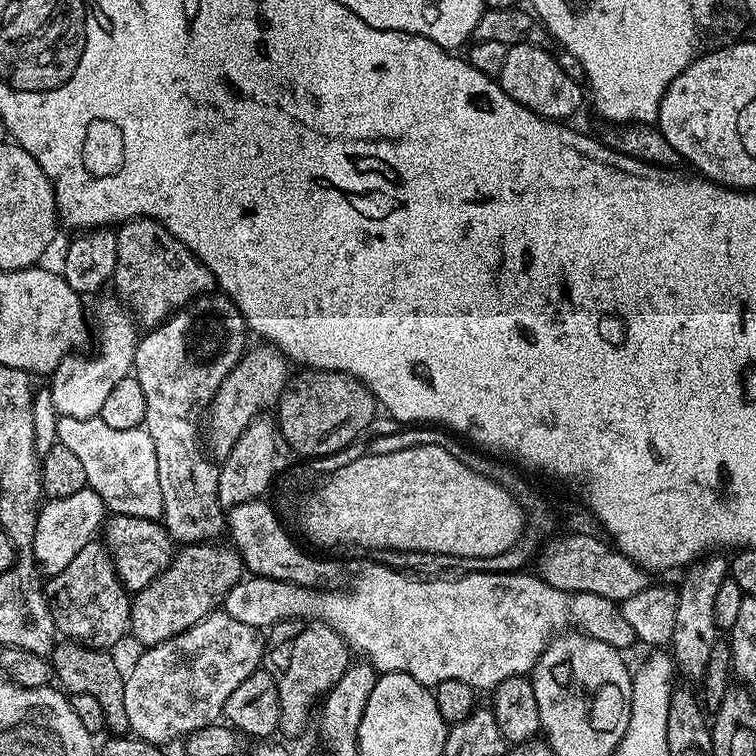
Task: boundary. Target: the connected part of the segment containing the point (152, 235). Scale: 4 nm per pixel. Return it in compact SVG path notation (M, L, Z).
M141 218L119 225L116 241L118 262L111 283L116 284L117 294L128 303L127 311L141 325L158 325L197 296L213 291L214 281L206 265L156 220Z

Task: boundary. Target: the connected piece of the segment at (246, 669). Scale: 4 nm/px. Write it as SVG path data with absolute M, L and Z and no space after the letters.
M214 610L206 619L170 638L165 644L153 644L139 653L134 668L124 677L126 718L133 737L150 744L167 746L171 740L186 738L194 730L217 723L223 717L224 703L241 682L261 667L266 651L265 641L255 628L230 618L222 610Z

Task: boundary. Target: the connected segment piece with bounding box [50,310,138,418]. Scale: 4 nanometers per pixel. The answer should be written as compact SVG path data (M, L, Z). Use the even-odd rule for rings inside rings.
M127 311L108 312L100 320L100 341L96 344L96 356L69 354L50 373L52 401L57 417L90 418L99 416L110 390L133 371L136 358L137 325Z

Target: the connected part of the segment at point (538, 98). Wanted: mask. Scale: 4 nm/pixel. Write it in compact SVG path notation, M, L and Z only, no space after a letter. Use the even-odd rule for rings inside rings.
M513 44L506 54L506 62L502 66L498 83L515 104L527 108L529 112L537 112L545 120L557 122L567 121L580 108L586 92L577 77L566 74L563 63L551 56L552 52L538 45ZM581 88L581 89L580 89Z

